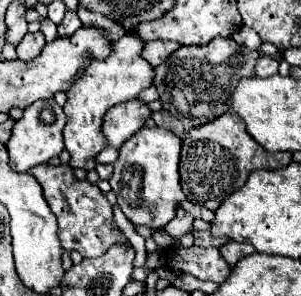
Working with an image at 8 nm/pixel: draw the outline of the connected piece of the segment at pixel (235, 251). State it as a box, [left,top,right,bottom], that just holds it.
[221,241,241,267]

